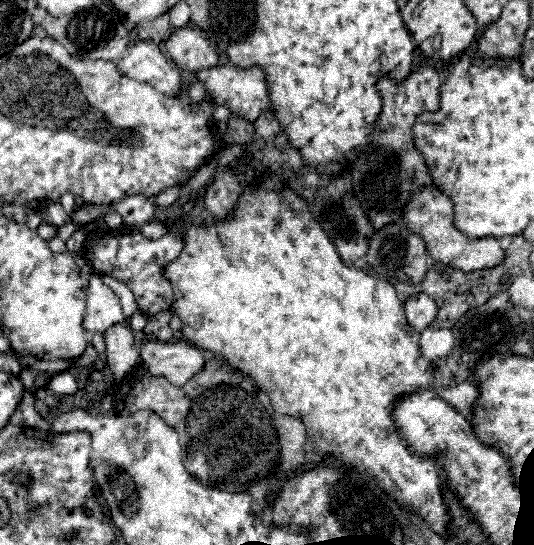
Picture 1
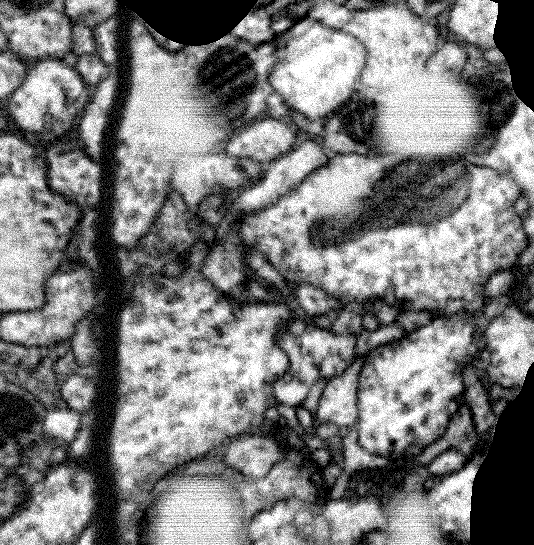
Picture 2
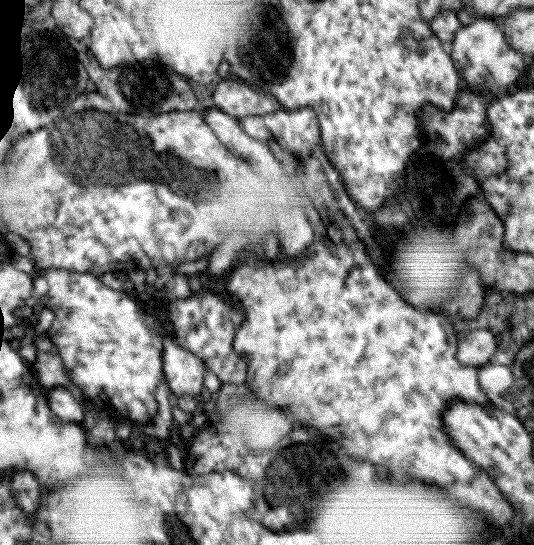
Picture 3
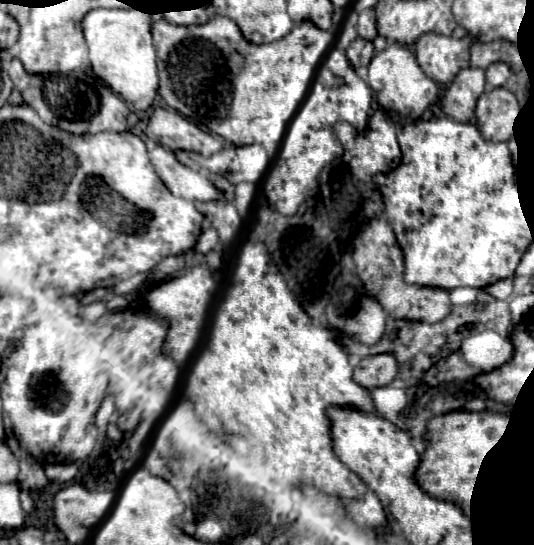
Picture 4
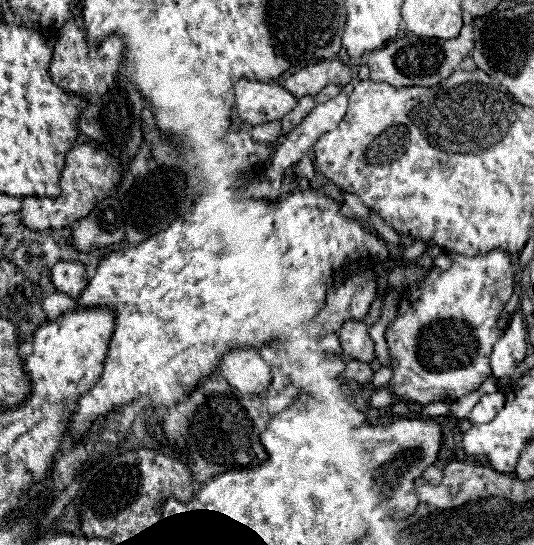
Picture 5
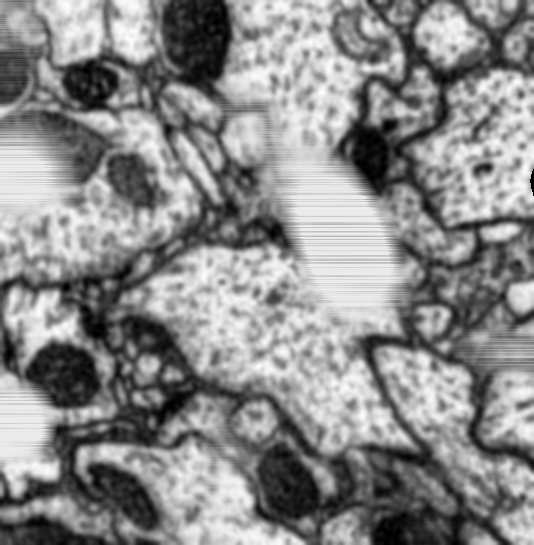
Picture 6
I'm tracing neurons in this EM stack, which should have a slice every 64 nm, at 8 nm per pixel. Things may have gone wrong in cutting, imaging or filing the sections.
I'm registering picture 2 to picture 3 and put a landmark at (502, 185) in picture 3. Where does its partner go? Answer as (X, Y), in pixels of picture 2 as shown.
(47, 242)

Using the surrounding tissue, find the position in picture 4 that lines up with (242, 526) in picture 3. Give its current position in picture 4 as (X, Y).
(161, 535)

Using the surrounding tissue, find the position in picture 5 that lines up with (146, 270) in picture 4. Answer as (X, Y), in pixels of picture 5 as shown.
(357, 205)

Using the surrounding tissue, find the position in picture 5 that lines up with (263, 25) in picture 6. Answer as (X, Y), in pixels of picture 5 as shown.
(231, 2)

